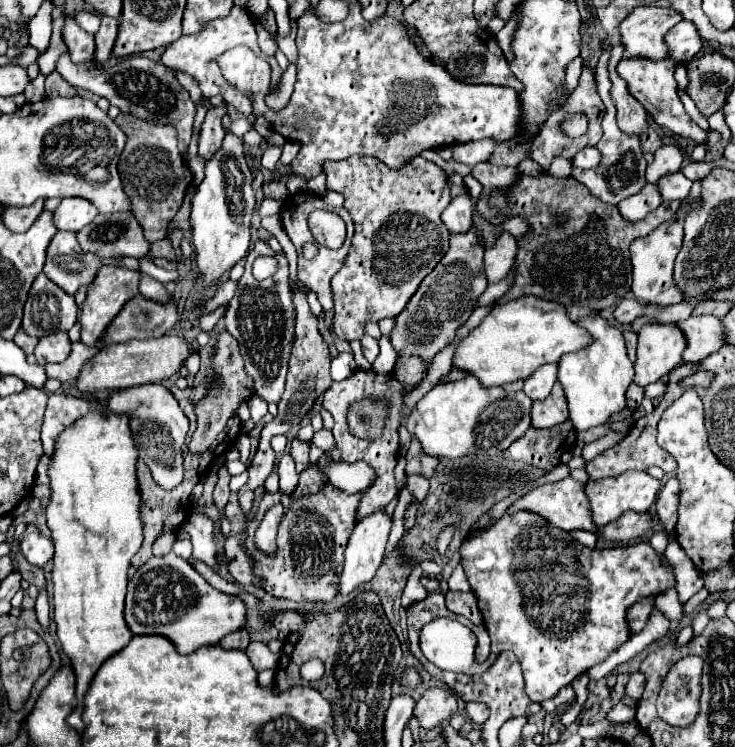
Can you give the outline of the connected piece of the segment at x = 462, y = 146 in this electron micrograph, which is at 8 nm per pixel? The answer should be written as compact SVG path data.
M493 139L475 141L475 143L455 143L453 147L453 159L459 163L465 163L469 167L487 161L487 157L493 153L497 143Z

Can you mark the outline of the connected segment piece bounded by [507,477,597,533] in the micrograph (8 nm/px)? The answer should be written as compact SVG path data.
M565 477L561 481L555 481L555 483L545 483L537 489L533 489L531 493L527 493L523 499L515 501L507 513L513 513L517 509L527 509L527 511L533 511L533 513L539 513L541 517L545 517L551 525L559 527L559 529L565 529L565 531L573 531L573 529L583 529L583 531L591 531L591 533L597 533L597 525L595 521L591 519L591 505L587 503L587 493L583 491L583 483L571 479L571 477Z

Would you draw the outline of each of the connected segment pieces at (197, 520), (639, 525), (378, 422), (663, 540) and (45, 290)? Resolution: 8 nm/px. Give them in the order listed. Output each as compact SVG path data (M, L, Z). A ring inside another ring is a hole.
M195 513L187 519L187 523L183 523L181 529L191 535L193 559L201 559L209 567L217 569L215 543L213 543L213 519L207 517L205 513Z
M627 511L627 515L619 517L615 523L607 523L599 529L597 533L603 539L613 539L613 541L629 541L629 539L639 539L645 533L651 531L651 513L637 513L637 511Z
M363 399L349 408L349 431L361 439L373 441L379 433L382 433L385 421L388 419L387 403L383 401L371 401ZM375 410L378 418L372 419L372 411Z
M661 531L661 533L655 533L651 537L651 547L657 551L657 555L663 559L665 557L665 547L667 547L667 533Z
M39 273L31 285L25 303L23 329L31 337L43 337L55 331L69 331L77 321L77 305L71 295L57 287L47 275Z

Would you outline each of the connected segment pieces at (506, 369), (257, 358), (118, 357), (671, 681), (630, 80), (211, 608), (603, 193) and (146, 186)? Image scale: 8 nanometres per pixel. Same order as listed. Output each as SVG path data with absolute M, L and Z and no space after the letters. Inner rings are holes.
M535 295L513 299L495 307L465 341L459 343L453 365L475 375L483 385L503 385L515 379L527 379L537 367L557 363L562 355L589 347L591 333L569 319L559 301L535 299Z
M257 241L255 247L245 257L245 273L239 281L239 289L231 299L231 307L223 317L227 331L239 341L247 373L255 381L255 393L259 393L265 401L279 403L283 389L285 389L285 375L287 375L287 361L291 355L293 345L293 327L295 327L295 305L291 299L291 285L289 285L289 263L285 253L273 251L267 241ZM261 255L273 255L279 261L279 269L273 277L257 281L251 275L253 261Z
M161 335L145 341L131 339L131 343L113 343L111 347L103 347L91 361L83 365L77 387L83 395L91 395L93 391L113 391L135 385L159 383L175 375L179 367L187 361L187 357L195 353L199 353L199 347L193 347L189 341L177 335Z
M683 657L667 673L657 699L657 713L669 725L685 727L695 719L699 711L701 667L703 659Z
M623 59L617 67L619 75L627 81L631 95L647 109L647 113L655 119L659 127L669 129L675 135L689 137L697 143L707 143L707 131L697 127L691 117L685 113L683 103L677 95L677 81L675 81L675 69L677 63L673 59L663 59L663 61L653 61L653 59Z
M175 553L151 557L129 581L125 621L133 635L165 635L179 653L189 655L205 645L217 645L225 635L247 623L247 607L239 595L213 589L195 567Z
M601 53L599 57L599 63L597 63L597 91L607 107L607 113L603 117L603 137L601 141L597 143L599 151L601 151L601 163L589 171L579 171L579 169L573 169L573 177L577 181L581 181L597 199L605 201L605 203L611 203L611 205L617 205L619 201L635 195L647 181L645 181L645 169L647 169L647 161L643 157L643 149L641 149L641 139L635 137L635 135L623 135L623 131L619 131L619 125L617 125L617 119L615 119L615 103L611 101L609 97L609 89L611 89L611 81L609 81L609 73L607 73L607 61L609 61L609 55L607 53Z
M121 113L115 121L129 137L119 159L119 175L123 181L123 189L131 201L131 211L135 219L145 231L145 239L149 243L155 243L167 237L169 223L181 207L185 189L191 185L193 175L177 149L177 133L171 125L155 125L151 121L141 121L125 113Z

